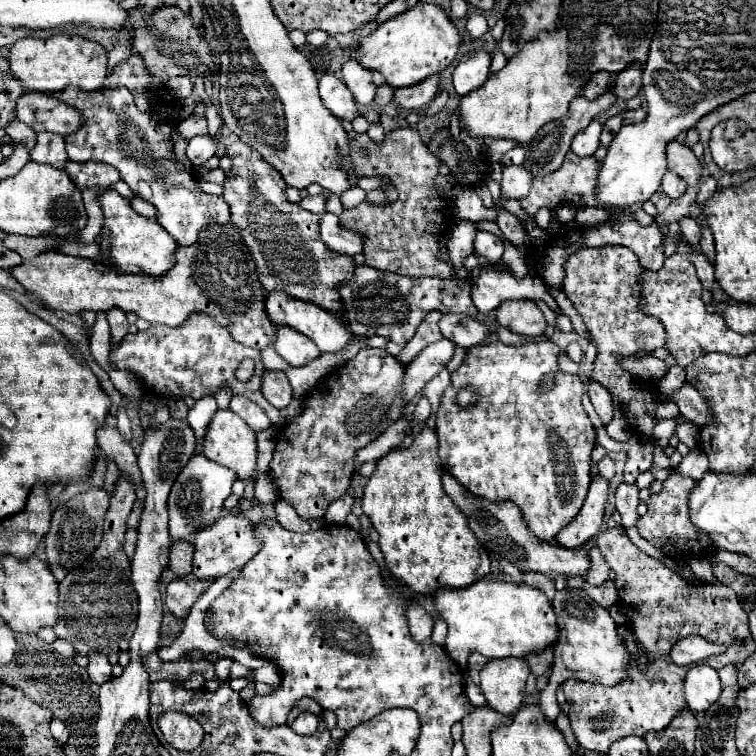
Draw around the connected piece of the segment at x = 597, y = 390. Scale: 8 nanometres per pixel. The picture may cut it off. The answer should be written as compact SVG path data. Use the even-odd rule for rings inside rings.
M591 379L591 383L589 383L589 391L587 391L587 393L589 393L591 403L593 403L597 415L601 417L603 425L607 425L607 423L613 419L613 411L615 411L611 395L607 393L607 389L603 389L603 385L599 385L599 383L593 381L593 379Z

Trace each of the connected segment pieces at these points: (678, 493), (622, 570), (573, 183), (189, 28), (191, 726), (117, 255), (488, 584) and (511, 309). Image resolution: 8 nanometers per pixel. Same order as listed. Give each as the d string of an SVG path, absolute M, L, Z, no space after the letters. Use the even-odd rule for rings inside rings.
M673 475L667 481L663 481L663 489L657 495L651 495L649 501L647 501L647 505L649 505L647 515L643 515L637 521L639 535L649 539L649 543L655 541L653 543L655 547L663 547L665 541L669 543L669 539L665 539L665 535L671 535L671 533L699 533L695 529L695 525L691 525L689 509L687 509L687 495L691 495L693 487L695 487L695 481L687 479L687 477L681 477L681 475Z
M621 527L599 533L595 545L615 571L615 587L621 597L621 609L633 629L639 653L647 657L647 667L641 671L639 659L633 653L631 669L627 669L627 681L621 681L615 687L591 685L575 679L563 683L565 697L571 701L569 721L577 743L585 749L607 753L609 745L625 735L643 737L649 731L665 729L685 707L684 681L689 667L679 667L671 661L669 651L675 641L695 633L711 643L729 645L727 653L707 659L707 665L716 670L725 665L741 665L751 653L755 653L755 641L751 641L747 627L747 611L739 605L739 597L735 597L727 585L689 583L683 577L677 577L675 571L659 565L647 553L639 551ZM733 639L741 639L743 647L733 649Z
M569 151L565 155L565 161L559 167L559 171L533 179L533 187L529 191L529 197L523 199L523 209L529 215L535 215L541 207L547 207L549 211L553 211L555 207L565 205L565 203L575 205L575 207L583 207L583 205L595 207L595 183L597 183L599 167L601 167L601 163L595 161L595 157L579 157L573 151Z
M159 7L153 15L143 15L137 9L133 9L125 27L135 27L133 49L137 55L143 57L149 73L167 79L171 75L205 75L207 69L215 71L209 43L199 37L191 15L183 13L179 7Z
M164 711L159 717L158 725L167 743L179 751L193 751L203 743L203 727L199 721L183 715L183 712Z
M105 189L97 197L103 209L103 229L99 235L101 241L101 261L111 265L119 273L147 273L147 275L163 275L175 263L175 239L155 221L145 219L143 215L135 213L133 207L115 191Z
M483 579L463 589L437 589L431 599L435 611L449 627L445 649L459 667L467 665L467 657L473 651L489 659L523 657L557 641L559 629L553 607L539 589L529 585Z
M529 299L503 301L495 309L495 317L501 327L525 337L541 337L547 327L543 313L535 305L535 301Z

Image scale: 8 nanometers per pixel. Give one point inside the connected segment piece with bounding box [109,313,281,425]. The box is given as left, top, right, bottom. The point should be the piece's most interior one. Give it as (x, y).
(195, 359)

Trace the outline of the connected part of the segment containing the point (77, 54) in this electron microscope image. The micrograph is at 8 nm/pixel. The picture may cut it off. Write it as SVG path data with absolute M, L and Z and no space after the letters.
M55 35L49 39L23 37L9 51L9 71L31 91L59 91L69 85L95 91L107 75L107 51L99 43L79 35Z

